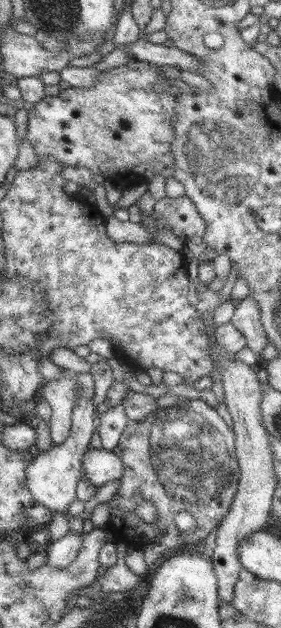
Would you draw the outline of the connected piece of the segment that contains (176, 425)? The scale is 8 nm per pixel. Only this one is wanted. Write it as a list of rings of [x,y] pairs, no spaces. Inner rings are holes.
[[[183,400],[153,410],[153,414],[141,423],[128,420],[112,451],[121,457],[124,471],[117,490],[108,501],[109,518],[105,529],[114,544],[123,542],[127,548],[141,551],[147,570],[159,559],[166,560],[185,547],[194,547],[195,541],[203,539],[218,525],[237,493],[241,468],[236,452],[236,434],[229,429],[229,425],[225,425],[225,417],[217,413],[213,404],[209,405],[209,400]],[[143,501],[148,501],[156,509],[153,524],[145,523],[134,514],[134,509]]]

